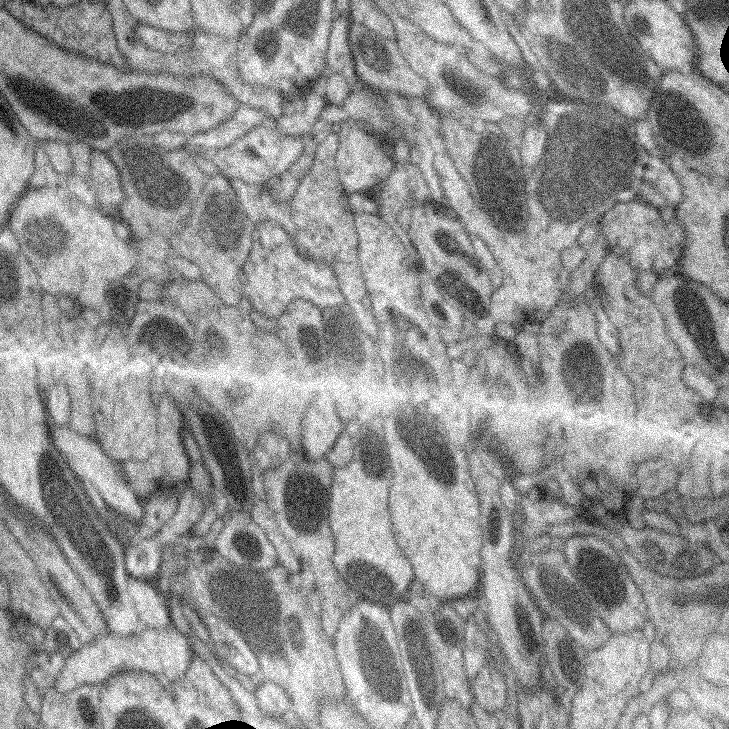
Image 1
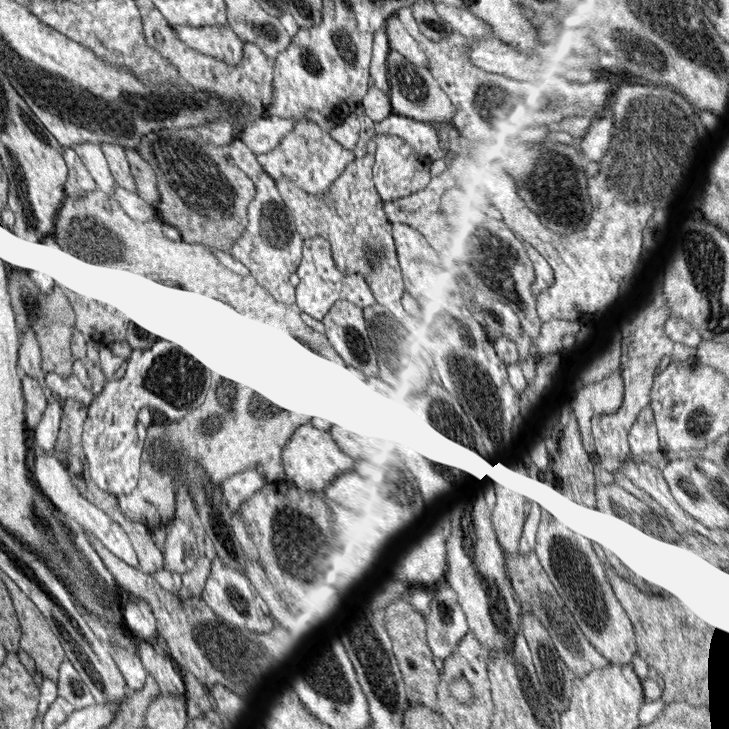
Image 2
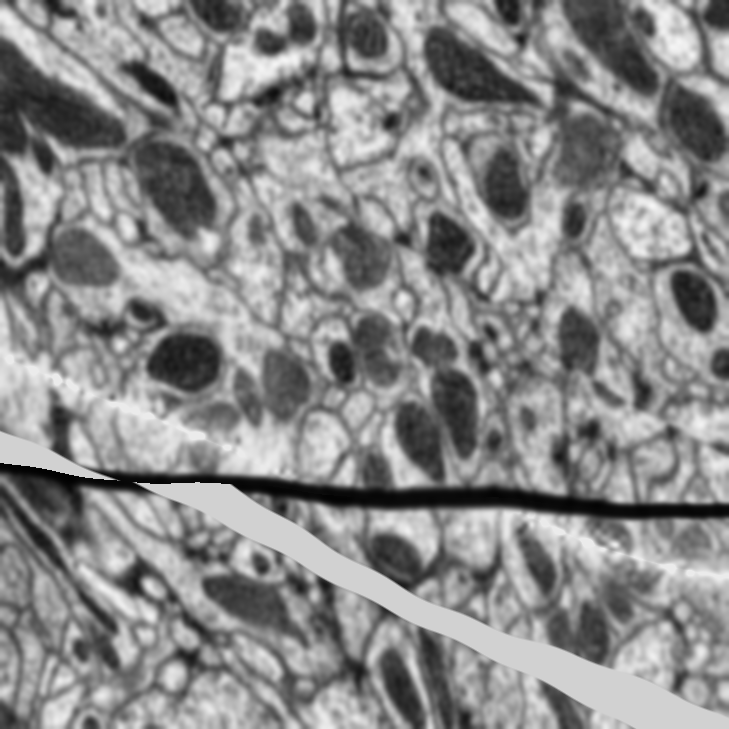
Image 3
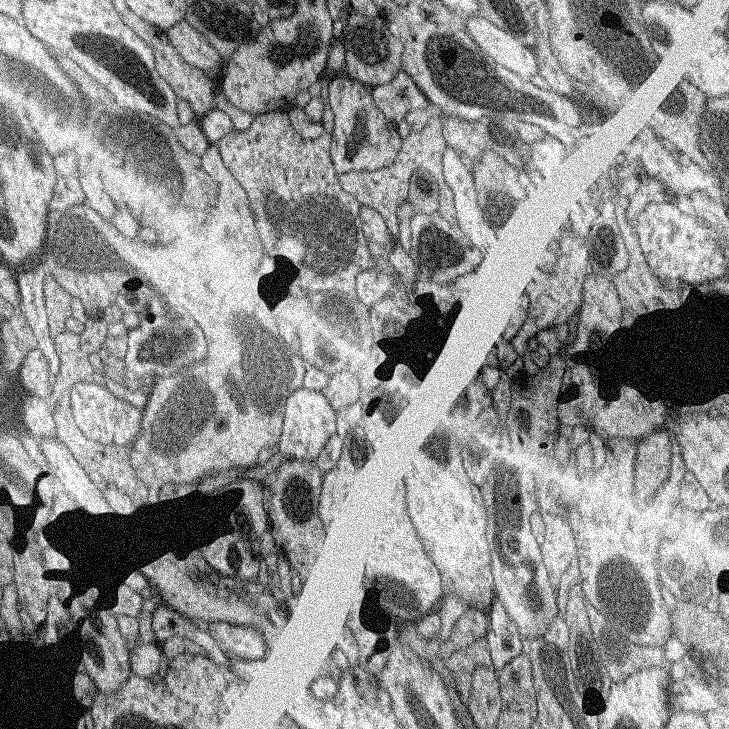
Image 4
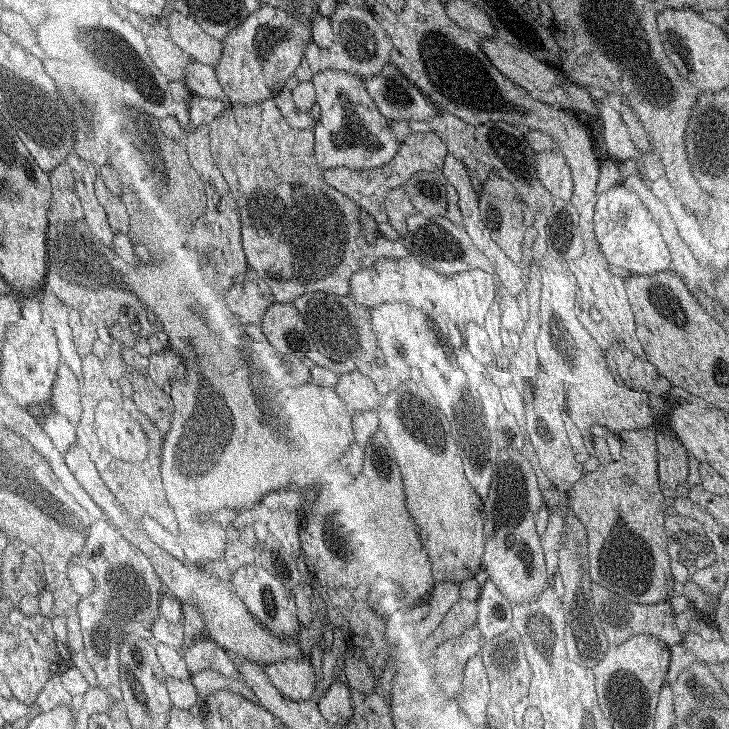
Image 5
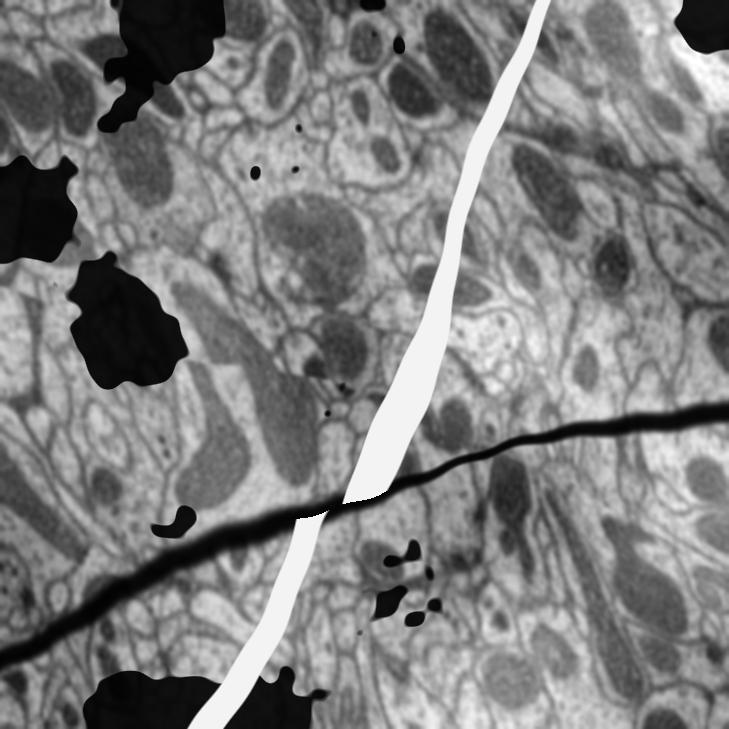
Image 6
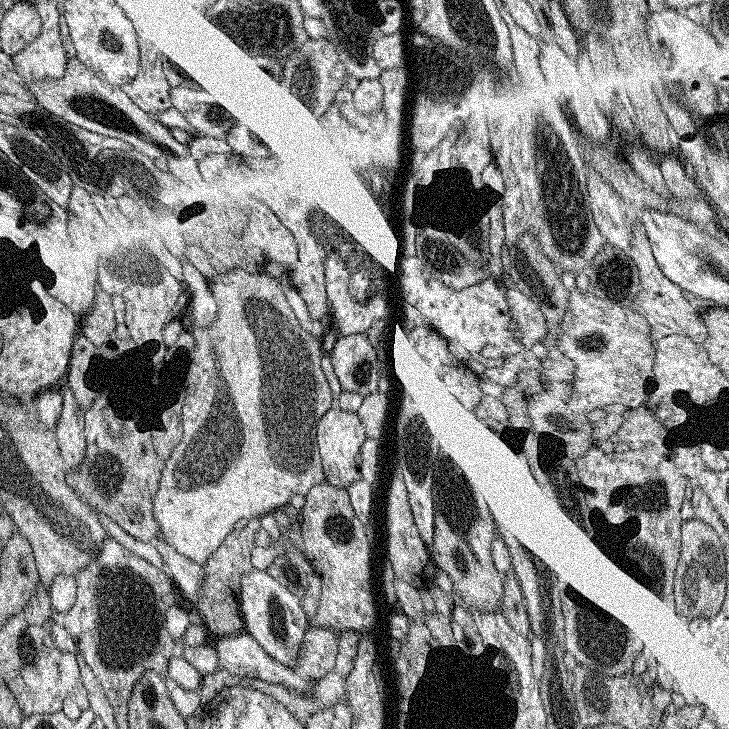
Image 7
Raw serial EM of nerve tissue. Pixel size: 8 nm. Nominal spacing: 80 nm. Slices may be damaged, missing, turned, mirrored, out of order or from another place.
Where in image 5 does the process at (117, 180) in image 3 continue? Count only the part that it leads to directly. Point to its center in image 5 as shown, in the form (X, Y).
(118, 218)

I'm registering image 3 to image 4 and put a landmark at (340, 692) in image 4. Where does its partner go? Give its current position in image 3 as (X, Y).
(332, 681)

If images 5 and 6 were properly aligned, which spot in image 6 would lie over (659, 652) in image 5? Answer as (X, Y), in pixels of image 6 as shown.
(702, 696)

